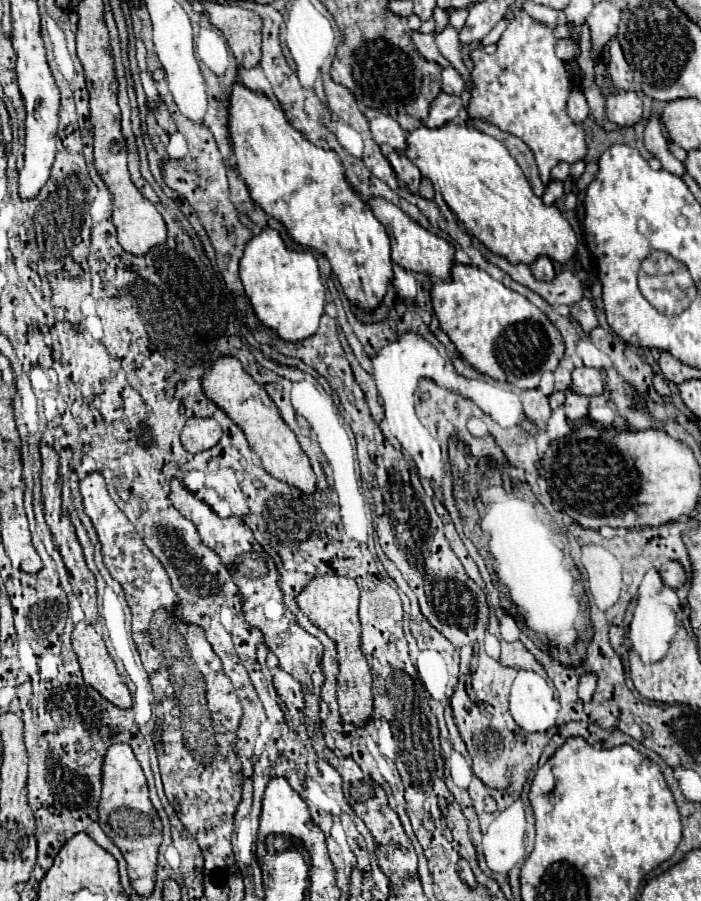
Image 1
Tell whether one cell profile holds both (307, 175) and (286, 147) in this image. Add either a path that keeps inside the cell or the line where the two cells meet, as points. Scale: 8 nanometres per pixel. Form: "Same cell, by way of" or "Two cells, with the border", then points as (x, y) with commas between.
Same cell, by way of (292, 161)

